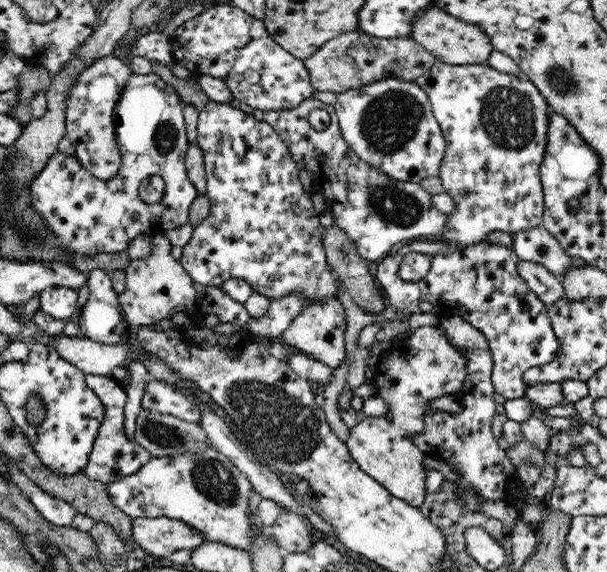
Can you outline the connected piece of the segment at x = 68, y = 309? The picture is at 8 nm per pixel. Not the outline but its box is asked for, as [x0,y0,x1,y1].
[39,286,78,321]

